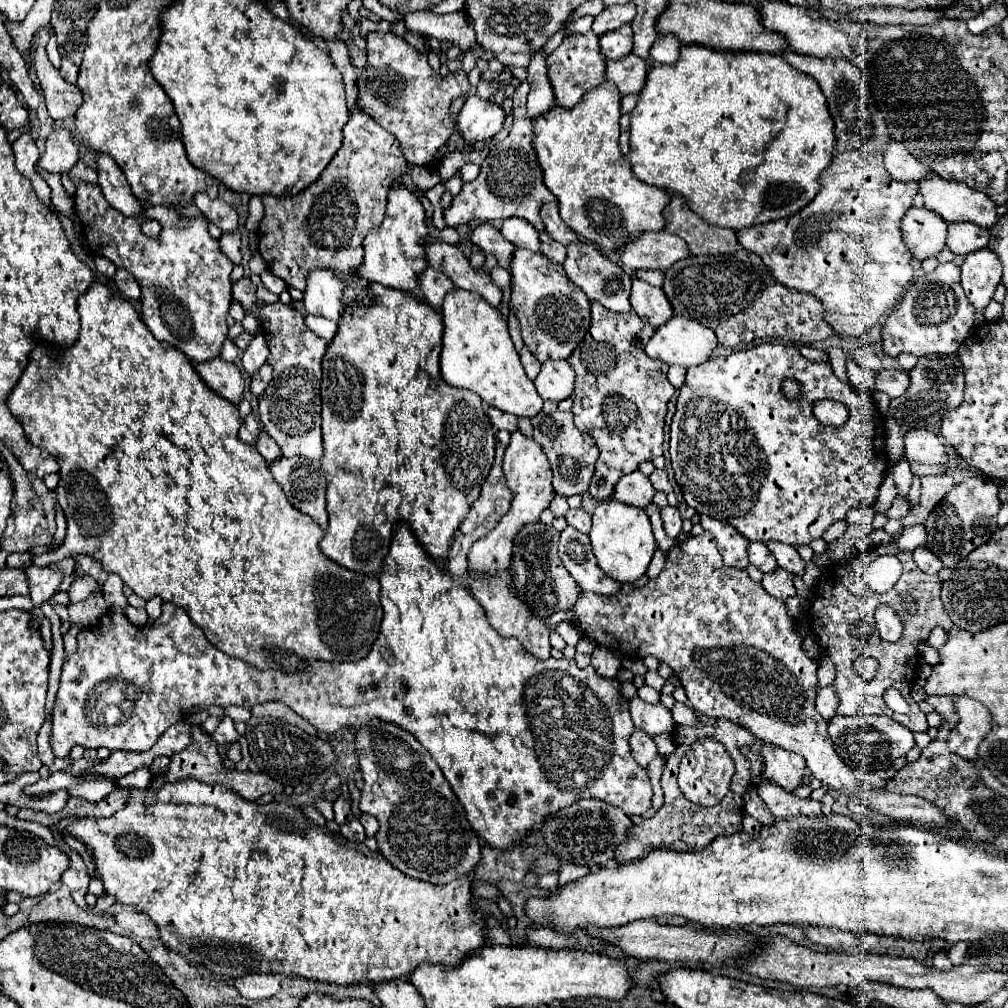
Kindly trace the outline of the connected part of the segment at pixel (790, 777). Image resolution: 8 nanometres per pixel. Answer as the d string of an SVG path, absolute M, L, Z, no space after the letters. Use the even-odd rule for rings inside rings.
M761 743L759 755L763 759L763 773L771 781L787 791L793 791L801 785L801 779L805 775L805 763L801 755L775 747L773 743Z

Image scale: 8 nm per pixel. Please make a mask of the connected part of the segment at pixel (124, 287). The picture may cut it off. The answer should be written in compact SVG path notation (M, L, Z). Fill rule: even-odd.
M117 269L115 283L117 283L117 287L123 291L125 297L129 297L129 299L139 299L139 297L141 297L141 287L139 287L139 283L131 277L129 271Z

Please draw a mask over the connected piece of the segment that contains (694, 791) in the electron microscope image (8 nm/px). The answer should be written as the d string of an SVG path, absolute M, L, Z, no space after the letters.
M705 739L701 743L695 743L683 757L679 765L679 787L683 795L703 807L717 805L729 791L731 783L731 761L725 747L713 739Z

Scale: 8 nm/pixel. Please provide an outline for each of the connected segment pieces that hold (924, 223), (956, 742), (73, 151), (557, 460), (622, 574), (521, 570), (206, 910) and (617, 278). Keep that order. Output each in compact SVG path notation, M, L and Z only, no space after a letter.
M911 207L901 221L901 233L911 253L923 261L927 257L935 257L945 247L947 221L939 219L939 215L925 207Z
M965 695L953 697L953 703L959 723L949 731L947 747L951 753L957 753L967 761L977 759L979 741L991 729L991 713L983 707L983 703Z
M65 127L55 129L47 137L47 147L41 159L37 161L35 169L37 173L55 173L55 175L65 175L69 173L79 159L79 147L71 137L71 131Z
M553 411L553 413L539 413L531 419L533 423L533 439L543 447L549 463L551 463L551 471L553 471L553 489L559 495L571 497L575 493L585 493L589 489L589 481L591 475L595 471L595 461L599 459L599 449L595 447L595 441L587 435L581 433L575 423L573 423L573 415L565 413L565 411Z
M615 499L599 501L593 511L593 527L591 527L591 547L599 567L619 583L633 583L641 575L647 573L651 557L657 549L649 517L645 509L623 505Z
M541 521L525 523L519 535L515 535L515 551L509 567L511 591L541 619L547 619L559 609L571 607L581 591L575 579L569 573L565 575L565 567L557 557L557 543L559 531L553 525L545 525Z
M181 779L179 783L165 783L159 791L129 787L129 799L121 811L107 819L79 819L71 823L65 833L81 841L95 863L95 875L103 881L105 893L113 895L119 903L131 905L149 915L149 919L159 929L159 939L171 951L181 953L191 963L207 967L215 975L241 977L247 973L279 973L279 975L297 975L321 983L335 983L341 987L351 987L359 983L387 983L391 979L409 981L409 973L415 971L421 963L431 965L459 965L465 955L483 945L487 935L485 923L473 913L471 907L465 907L471 901L471 881L469 877L459 877L447 885L431 885L417 879L411 879L397 871L381 853L371 853L363 843L349 843L341 833L331 833L327 827L317 827L307 821L307 817L287 803L269 803L257 805L251 803L235 791L223 785L207 785L197 779Z
M579 241L579 243L571 243L567 245L567 259L563 263L565 273L569 275L569 279L583 289L583 293L593 299L599 301L603 307L607 307L609 311L615 313L627 313L631 311L629 305L629 291L631 291L631 277L625 273L625 269L617 263L613 263L609 257L605 257L599 247L595 247L595 243L587 243L587 241Z

